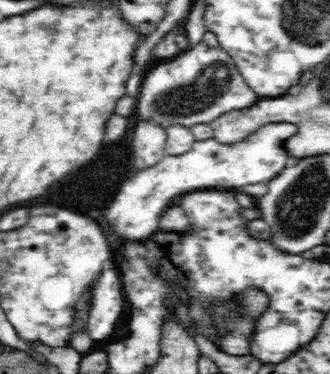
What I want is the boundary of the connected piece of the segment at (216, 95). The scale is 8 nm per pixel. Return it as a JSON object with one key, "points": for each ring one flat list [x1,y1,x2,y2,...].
{"points":[[199,44,193,50,185,52,183,56,174,57,173,62,156,66,155,70,151,70,145,76,141,94,137,98,137,114,141,120,153,120,153,123,161,125,165,130,173,124,190,128,195,124,208,124,226,112,240,111,239,108,251,108,257,100,259,96,245,84,245,80,241,78,229,54,225,54,221,48,213,50,213,48,207,48,205,44]]}

